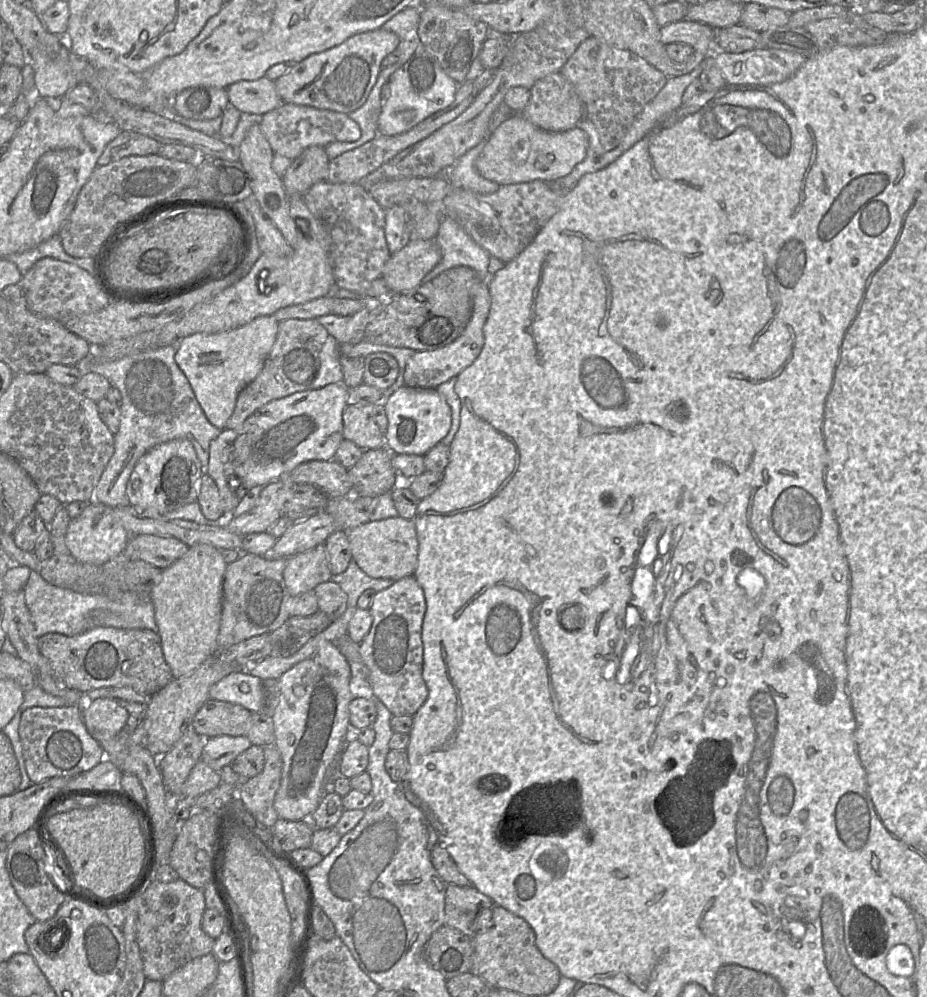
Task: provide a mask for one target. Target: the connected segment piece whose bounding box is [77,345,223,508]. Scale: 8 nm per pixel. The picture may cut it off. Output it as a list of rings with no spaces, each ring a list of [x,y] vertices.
[[[168,345],[157,349],[140,351],[110,361],[94,359],[89,354],[77,364],[84,371],[99,373],[105,376],[112,383],[112,386],[115,386],[121,393],[120,426],[114,435],[115,451],[94,489],[94,501],[112,508],[128,505],[129,501],[126,494],[126,487],[135,465],[149,450],[171,440],[189,440],[196,450],[197,457],[204,471],[208,466],[210,443],[223,429],[217,428],[207,419],[189,380],[175,361],[176,352],[177,345]]]

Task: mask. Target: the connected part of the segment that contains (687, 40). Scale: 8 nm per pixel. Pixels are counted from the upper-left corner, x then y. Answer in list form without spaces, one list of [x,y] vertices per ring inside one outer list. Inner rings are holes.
[[[682,19],[660,28],[663,44],[684,43],[700,49],[706,59],[715,49],[716,30],[704,23]]]

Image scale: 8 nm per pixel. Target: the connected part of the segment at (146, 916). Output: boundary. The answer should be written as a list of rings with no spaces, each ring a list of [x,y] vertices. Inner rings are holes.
[[[180,878],[173,882],[150,882],[142,892],[136,925],[136,940],[147,980],[162,981],[194,958],[212,953],[215,939],[202,929],[205,909],[203,890]]]

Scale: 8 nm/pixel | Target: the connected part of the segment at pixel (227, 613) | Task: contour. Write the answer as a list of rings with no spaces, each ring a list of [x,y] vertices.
[[[242,553],[236,561],[227,564],[222,589],[222,614],[217,637],[218,652],[248,638],[271,633],[290,618],[286,603],[291,596],[283,579],[285,566],[286,558],[272,558],[268,555],[259,556],[250,553]]]

